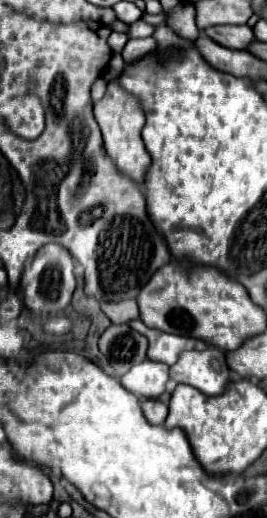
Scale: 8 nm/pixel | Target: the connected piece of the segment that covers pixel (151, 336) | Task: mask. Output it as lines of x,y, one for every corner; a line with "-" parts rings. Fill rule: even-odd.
139,319
131,321
129,327
133,327
135,331
141,331
141,335
145,335
149,339
149,353
147,353
147,357
151,361
173,365
179,359
179,353
193,351
193,349
201,351
201,349
207,347
207,343
197,341
197,339
189,339
189,337
181,337
181,335
171,335
171,333
161,333
157,329
149,329

